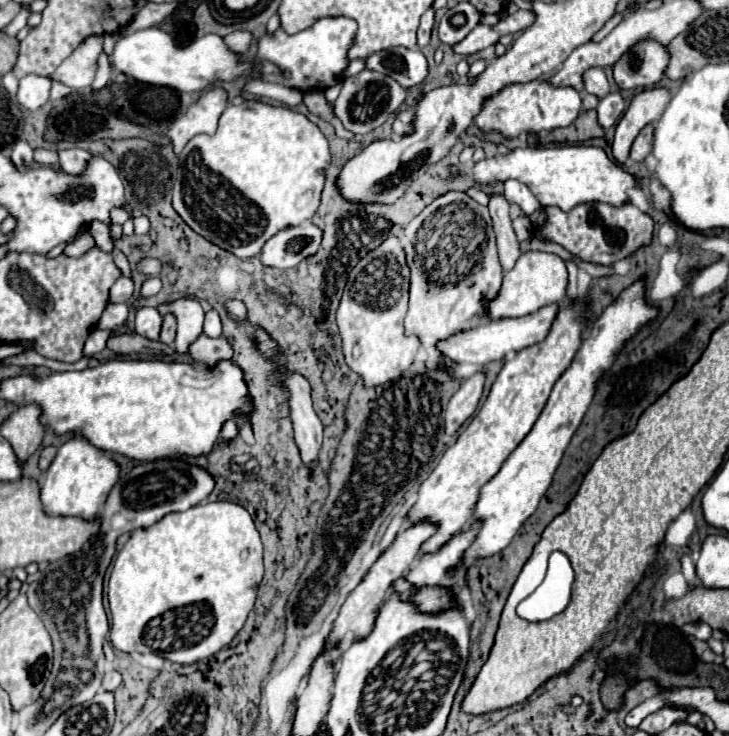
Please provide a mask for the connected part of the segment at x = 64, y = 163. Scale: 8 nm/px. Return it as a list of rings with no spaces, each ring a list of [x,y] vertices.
[[[73,148],[73,150],[59,150],[59,166],[63,168],[63,172],[69,172],[69,174],[77,174],[81,172],[81,168],[85,168],[85,160],[89,160],[89,152],[87,150],[79,150],[79,148]]]

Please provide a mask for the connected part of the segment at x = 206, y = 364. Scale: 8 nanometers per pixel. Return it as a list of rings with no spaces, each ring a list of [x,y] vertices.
[[[201,334],[189,348],[189,354],[193,356],[193,362],[201,368],[215,368],[221,360],[229,360],[233,356],[233,348],[229,348],[229,342],[225,338],[209,338]]]

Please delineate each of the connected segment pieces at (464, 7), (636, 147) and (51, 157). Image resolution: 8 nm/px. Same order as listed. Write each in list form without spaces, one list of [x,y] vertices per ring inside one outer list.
[[[461,2],[455,8],[447,10],[439,22],[439,40],[447,46],[459,44],[481,20],[481,14],[473,4]]]
[[[647,124],[647,126],[639,132],[639,136],[635,138],[635,142],[633,142],[633,146],[631,146],[629,158],[635,160],[635,162],[643,162],[645,156],[651,154],[651,148],[653,148],[653,126]]]
[[[37,148],[35,150],[35,162],[43,164],[43,166],[57,166],[57,154],[53,150]]]

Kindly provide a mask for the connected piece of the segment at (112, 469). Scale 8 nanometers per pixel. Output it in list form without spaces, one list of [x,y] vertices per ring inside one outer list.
[[[75,436],[57,450],[55,460],[45,474],[45,482],[41,486],[43,510],[47,516],[75,516],[83,520],[93,520],[103,508],[117,480],[119,466],[99,448],[93,448],[85,438]]]

